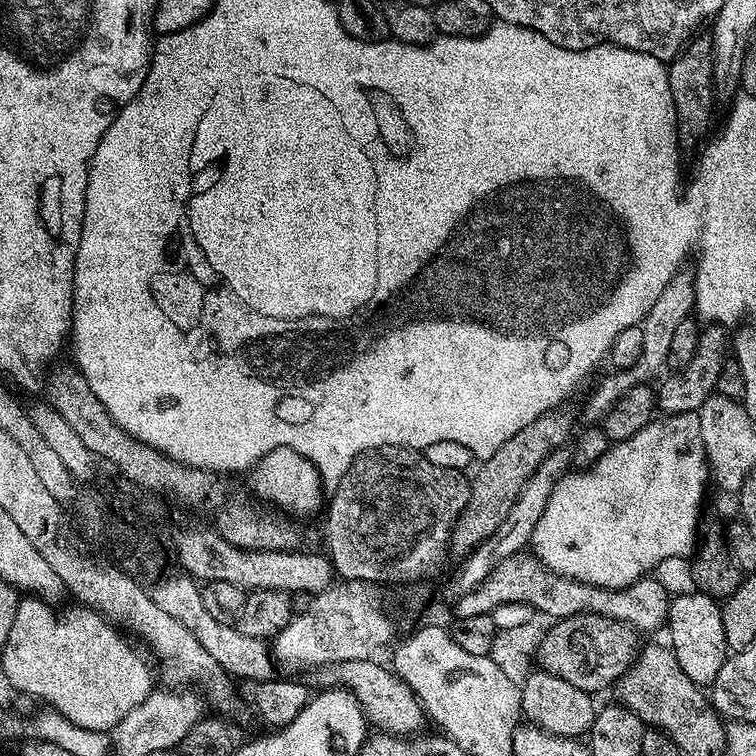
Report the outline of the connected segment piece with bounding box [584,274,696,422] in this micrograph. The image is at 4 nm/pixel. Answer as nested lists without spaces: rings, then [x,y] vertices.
[[[677,274],[666,286],[666,290],[662,290],[658,302],[654,302],[654,306],[650,306],[650,310],[639,325],[642,330],[642,354],[638,358],[638,362],[634,362],[634,366],[630,366],[629,368],[609,371],[609,376],[589,394],[588,401],[584,404],[584,416],[588,419],[588,422],[603,421],[604,417],[611,412],[612,407],[635,384],[648,384],[652,382],[652,379],[655,381],[665,371],[668,355],[670,354],[670,342],[674,342],[674,330],[689,319],[695,302],[696,292],[693,281],[689,277],[687,280],[684,274]]]

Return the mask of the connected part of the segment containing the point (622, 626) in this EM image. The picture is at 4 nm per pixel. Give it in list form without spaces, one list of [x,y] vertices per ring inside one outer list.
[[[583,612],[558,620],[537,646],[534,660],[536,664],[540,663],[537,664],[539,671],[554,674],[554,678],[562,678],[562,682],[570,682],[570,686],[578,686],[583,692],[597,694],[603,688],[611,689],[627,674],[641,647],[641,637],[626,622]]]

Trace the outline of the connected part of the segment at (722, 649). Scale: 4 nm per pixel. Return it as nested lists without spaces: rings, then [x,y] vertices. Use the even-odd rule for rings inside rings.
[[[699,590],[684,592],[681,596],[673,595],[668,606],[666,621],[667,643],[678,658],[678,666],[694,683],[710,686],[716,681],[718,670],[722,670],[725,660],[730,655],[726,634],[722,630],[721,605],[712,597]]]

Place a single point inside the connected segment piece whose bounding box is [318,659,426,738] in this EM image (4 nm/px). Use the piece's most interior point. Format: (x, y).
(391, 706)

